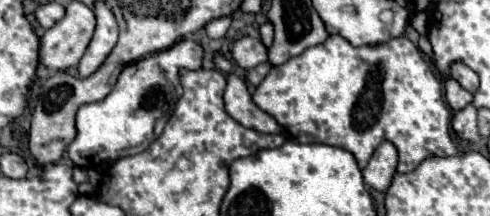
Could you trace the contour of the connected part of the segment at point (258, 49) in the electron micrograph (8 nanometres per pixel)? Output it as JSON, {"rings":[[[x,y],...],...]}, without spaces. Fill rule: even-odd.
{"rings":[[[244,36],[244,38],[236,40],[236,44],[232,48],[232,56],[242,68],[248,70],[248,68],[254,68],[268,60],[268,48],[262,44],[260,38]]]}

